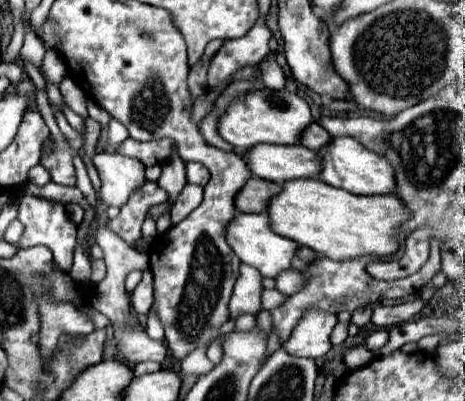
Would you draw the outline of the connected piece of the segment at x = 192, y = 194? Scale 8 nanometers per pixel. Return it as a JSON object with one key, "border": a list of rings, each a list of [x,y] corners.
{"border":[[[187,183],[183,187],[183,191],[179,193],[179,197],[175,199],[173,209],[171,209],[171,221],[173,221],[173,225],[177,225],[179,221],[183,221],[201,203],[201,199],[203,199],[203,187]]]}

